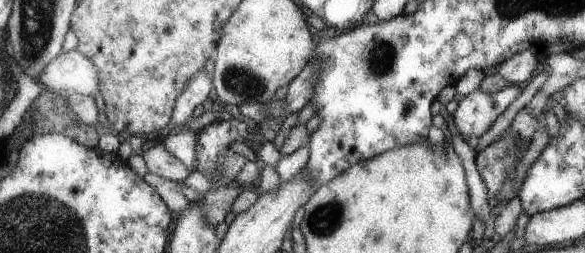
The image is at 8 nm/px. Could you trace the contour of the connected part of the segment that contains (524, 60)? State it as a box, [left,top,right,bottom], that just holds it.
[497,51,540,87]

